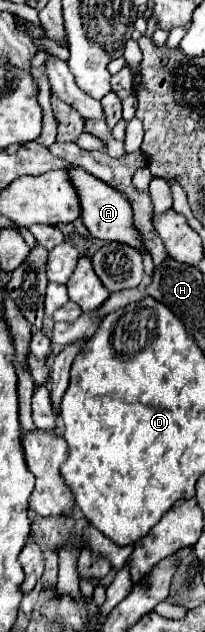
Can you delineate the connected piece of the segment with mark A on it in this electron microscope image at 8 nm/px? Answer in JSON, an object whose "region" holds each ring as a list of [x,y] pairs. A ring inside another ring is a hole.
{"region":[[[70,167],[66,171],[68,171],[68,177],[72,179],[74,189],[78,191],[80,211],[82,211],[80,219],[88,227],[88,231],[98,239],[122,241],[122,243],[128,243],[128,245],[138,249],[140,241],[138,241],[138,235],[136,235],[136,227],[132,223],[132,209],[130,209],[130,203],[126,201],[126,197],[122,193],[118,193],[116,189],[112,189],[110,185],[106,185],[104,181],[86,173],[80,167]]]}

